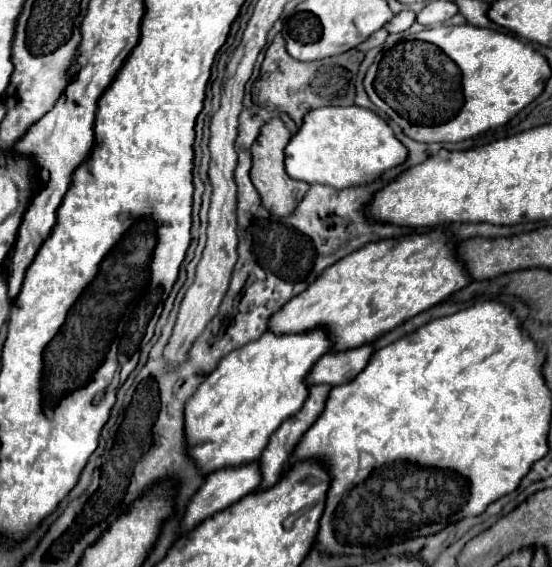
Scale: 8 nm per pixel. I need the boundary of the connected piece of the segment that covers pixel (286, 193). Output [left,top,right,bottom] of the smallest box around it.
[252,118,310,218]

